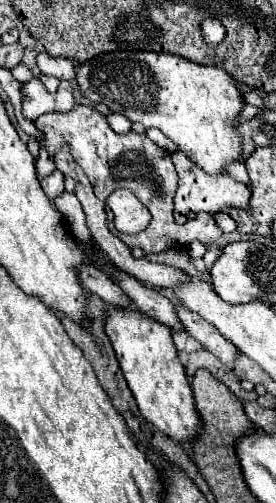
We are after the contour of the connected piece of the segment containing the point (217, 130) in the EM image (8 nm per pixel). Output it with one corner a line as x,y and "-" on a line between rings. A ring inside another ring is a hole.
113,52
79,64
75,82
81,96
93,104
107,104
111,112
123,114
131,122
159,128
209,174
225,172
225,164
237,160
241,152
233,120
243,108
243,100
235,80
221,68
201,66
175,54

